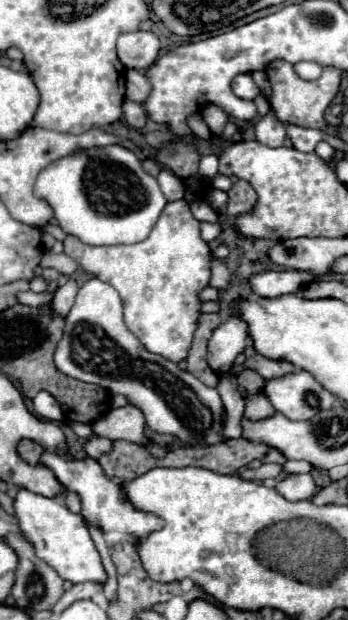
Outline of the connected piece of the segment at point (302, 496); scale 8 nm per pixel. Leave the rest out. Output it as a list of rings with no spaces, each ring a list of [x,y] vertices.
[[[290,474],[282,482],[276,484],[276,490],[286,498],[286,500],[310,500],[316,494],[316,484],[310,474]]]

